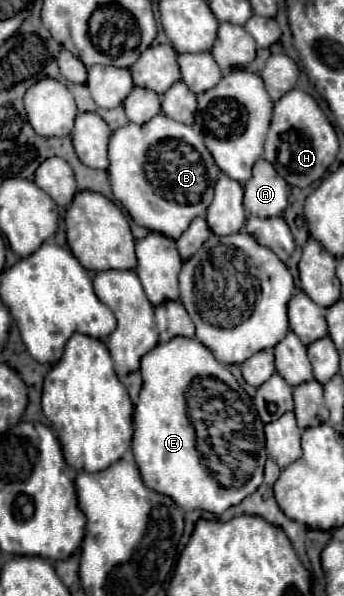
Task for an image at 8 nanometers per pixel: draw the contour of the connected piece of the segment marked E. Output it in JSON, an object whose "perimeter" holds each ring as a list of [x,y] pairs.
{"perimeter":[[[175,337],[167,343],[159,343],[141,359],[143,387],[139,391],[139,401],[133,411],[133,455],[137,467],[143,475],[147,487],[169,495],[181,509],[203,509],[221,515],[227,507],[241,503],[255,487],[263,482],[267,453],[261,449],[257,455],[255,473],[239,487],[221,487],[209,474],[207,465],[201,463],[199,451],[195,449],[195,429],[189,423],[185,409],[185,391],[195,375],[215,375],[225,381],[231,389],[239,389],[235,377],[227,371],[223,363],[215,363],[215,357],[203,343],[195,337]]]}

